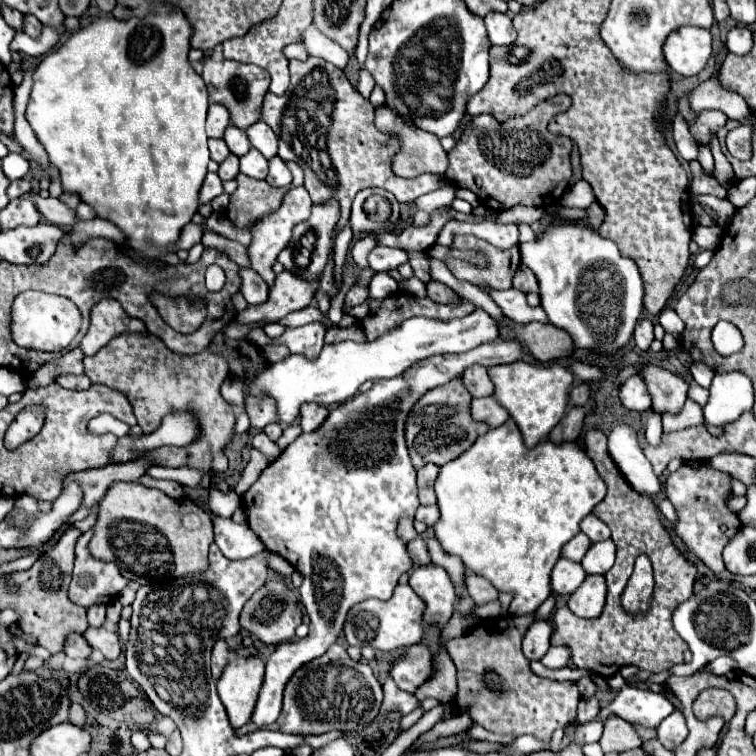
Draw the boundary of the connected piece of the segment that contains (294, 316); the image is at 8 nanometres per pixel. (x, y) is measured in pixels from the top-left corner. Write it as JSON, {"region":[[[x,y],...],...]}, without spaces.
{"region":[[[307,306],[302,310],[290,313],[281,319],[281,321],[278,321],[278,323],[281,323],[286,328],[296,328],[318,320],[324,321],[325,324],[327,322],[328,327],[333,326],[326,316],[318,316],[318,308],[315,306]]]}

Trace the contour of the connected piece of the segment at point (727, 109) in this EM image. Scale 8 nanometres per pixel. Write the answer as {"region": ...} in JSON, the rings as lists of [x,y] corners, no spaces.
{"region":[[[711,77],[709,81],[703,81],[697,89],[693,89],[691,107],[693,107],[693,111],[719,109],[729,119],[735,119],[735,121],[749,119],[749,115],[751,115],[751,109],[745,103],[745,99],[739,93],[723,89],[719,85],[717,77]]]}

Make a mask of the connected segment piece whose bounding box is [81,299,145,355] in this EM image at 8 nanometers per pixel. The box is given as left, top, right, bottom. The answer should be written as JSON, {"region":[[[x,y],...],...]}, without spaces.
{"region":[[[101,299],[91,309],[91,325],[81,341],[81,351],[85,355],[95,355],[111,339],[121,333],[145,333],[141,319],[131,319],[123,307],[113,299]]]}

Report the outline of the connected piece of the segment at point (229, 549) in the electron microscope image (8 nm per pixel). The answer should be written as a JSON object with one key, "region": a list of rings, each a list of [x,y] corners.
{"region":[[[215,517],[215,543],[227,559],[247,559],[257,553],[263,553],[263,543],[257,535],[251,533],[249,525],[237,525],[231,519]]]}

